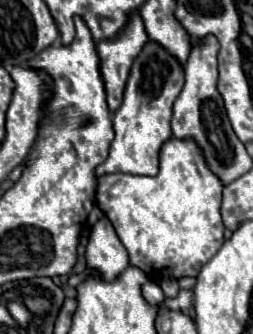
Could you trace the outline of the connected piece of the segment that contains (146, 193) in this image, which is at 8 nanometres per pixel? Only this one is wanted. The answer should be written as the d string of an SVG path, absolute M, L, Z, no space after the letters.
M171 137L161 147L157 175L101 175L95 199L97 207L107 215L121 243L129 251L131 265L139 267L149 279L179 279L183 275L195 277L203 263L207 263L207 259L211 259L211 255L215 255L225 241L225 225L221 221L221 191L223 181L209 169L201 147L193 139Z

